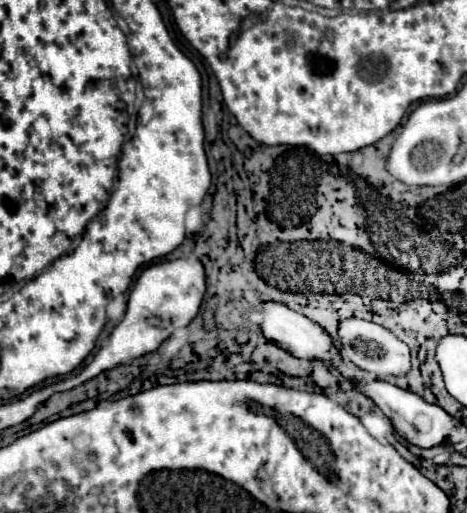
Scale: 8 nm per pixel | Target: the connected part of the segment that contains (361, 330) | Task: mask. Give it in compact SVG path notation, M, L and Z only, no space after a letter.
M344 319L338 323L338 337L342 343L342 357L356 367L376 375L376 377L388 377L388 375L404 375L410 371L410 349L404 341L396 339L392 333L388 333L384 327L364 321L364 319Z

